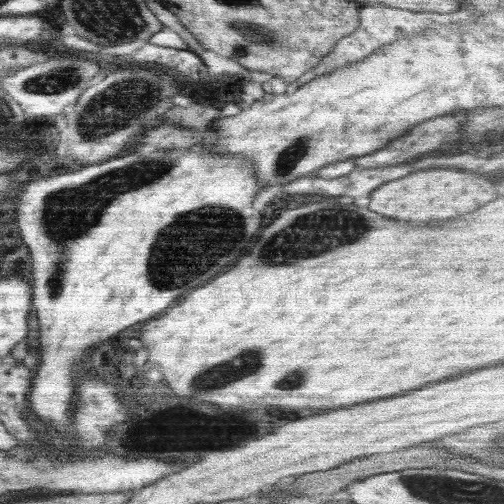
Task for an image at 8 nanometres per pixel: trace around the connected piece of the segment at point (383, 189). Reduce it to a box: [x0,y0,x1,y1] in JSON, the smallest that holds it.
[368,168,496,224]

